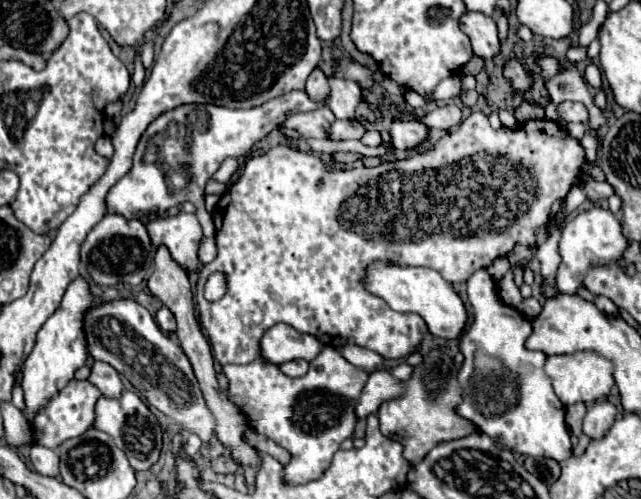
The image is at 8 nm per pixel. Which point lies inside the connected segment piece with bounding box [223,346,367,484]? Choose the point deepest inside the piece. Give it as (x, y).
(310, 416)

